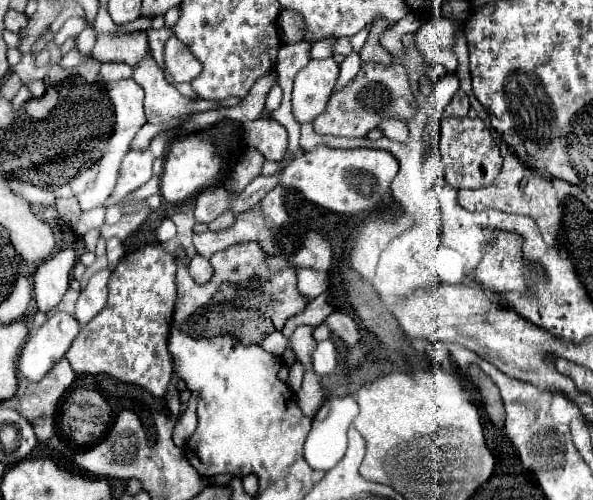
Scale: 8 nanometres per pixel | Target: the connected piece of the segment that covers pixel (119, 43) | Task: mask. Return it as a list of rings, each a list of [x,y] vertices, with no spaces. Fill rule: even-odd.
[[[97,33],[97,45],[94,46],[90,56],[101,63],[105,61],[125,61],[135,65],[147,53],[147,35],[105,35]]]

